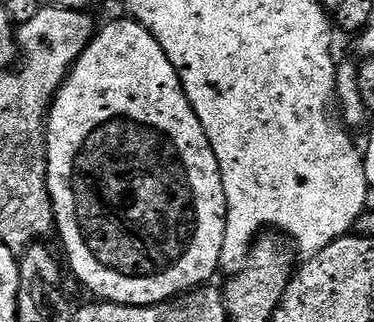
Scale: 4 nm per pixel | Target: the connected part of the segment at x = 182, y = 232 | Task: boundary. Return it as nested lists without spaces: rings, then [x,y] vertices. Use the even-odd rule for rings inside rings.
[[[126,19],[127,21],[115,21],[112,25],[107,25],[98,30],[92,37],[87,50],[79,56],[78,61],[71,66],[71,71],[67,75],[67,80],[59,86],[59,92],[55,94],[54,101],[51,102],[50,110],[47,114],[47,190],[51,196],[51,206],[55,212],[55,229],[57,237],[63,240],[63,249],[67,252],[67,261],[71,264],[71,269],[75,272],[75,277],[88,289],[91,293],[96,293],[96,298],[102,299],[107,303],[116,305],[159,305],[163,301],[169,301],[172,297],[178,297],[181,293],[186,293],[189,289],[197,289],[200,285],[208,284],[212,280],[211,276],[215,272],[220,272],[221,266],[221,247],[225,243],[225,223],[227,222],[227,200],[225,199],[225,187],[221,183],[221,171],[217,167],[217,155],[213,155],[213,147],[209,147],[209,135],[205,135],[205,127],[201,127],[201,119],[197,119],[197,115],[193,111],[193,107],[189,103],[189,99],[183,90],[181,79],[177,75],[177,71],[173,67],[173,63],[169,63],[169,59],[165,55],[165,51],[157,43],[157,39],[149,32],[146,27],[139,24],[134,19]]]

